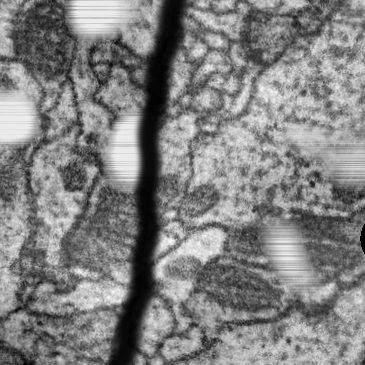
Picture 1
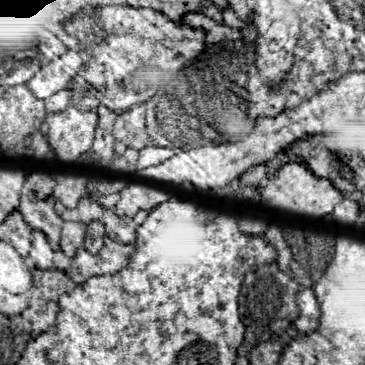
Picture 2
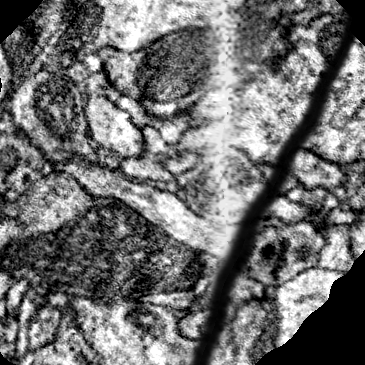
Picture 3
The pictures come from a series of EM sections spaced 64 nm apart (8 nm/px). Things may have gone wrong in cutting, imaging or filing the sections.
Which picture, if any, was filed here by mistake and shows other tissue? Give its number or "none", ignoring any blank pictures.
none

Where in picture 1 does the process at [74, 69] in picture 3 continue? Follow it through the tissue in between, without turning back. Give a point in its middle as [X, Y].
[178, 347]

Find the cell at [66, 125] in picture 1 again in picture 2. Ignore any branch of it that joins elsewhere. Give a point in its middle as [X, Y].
[52, 77]

